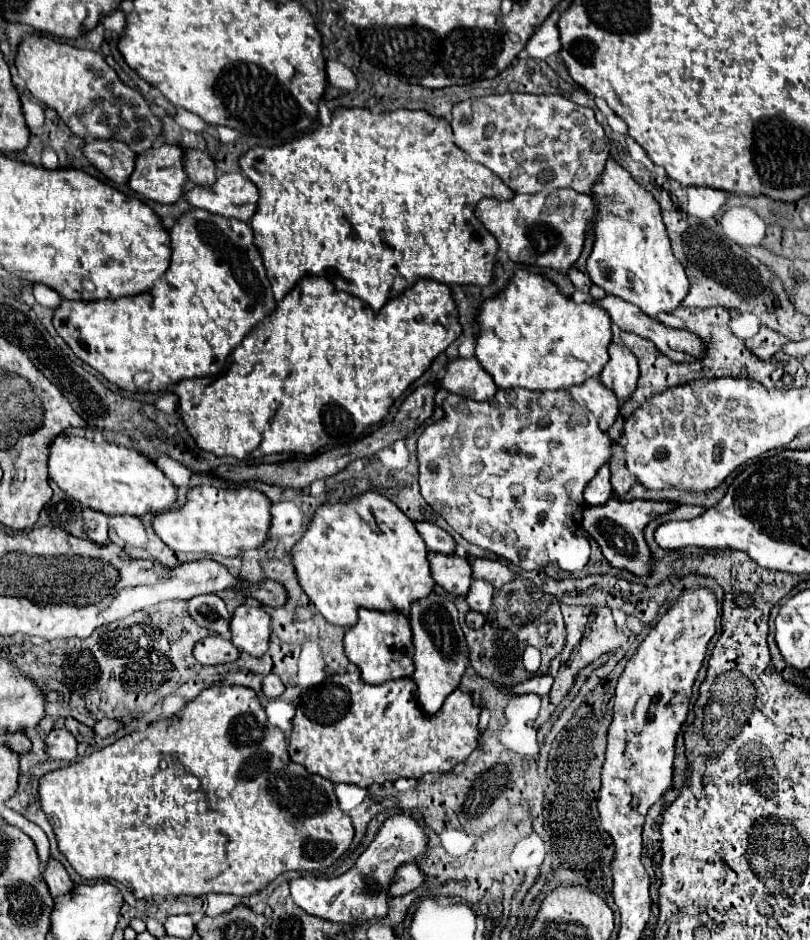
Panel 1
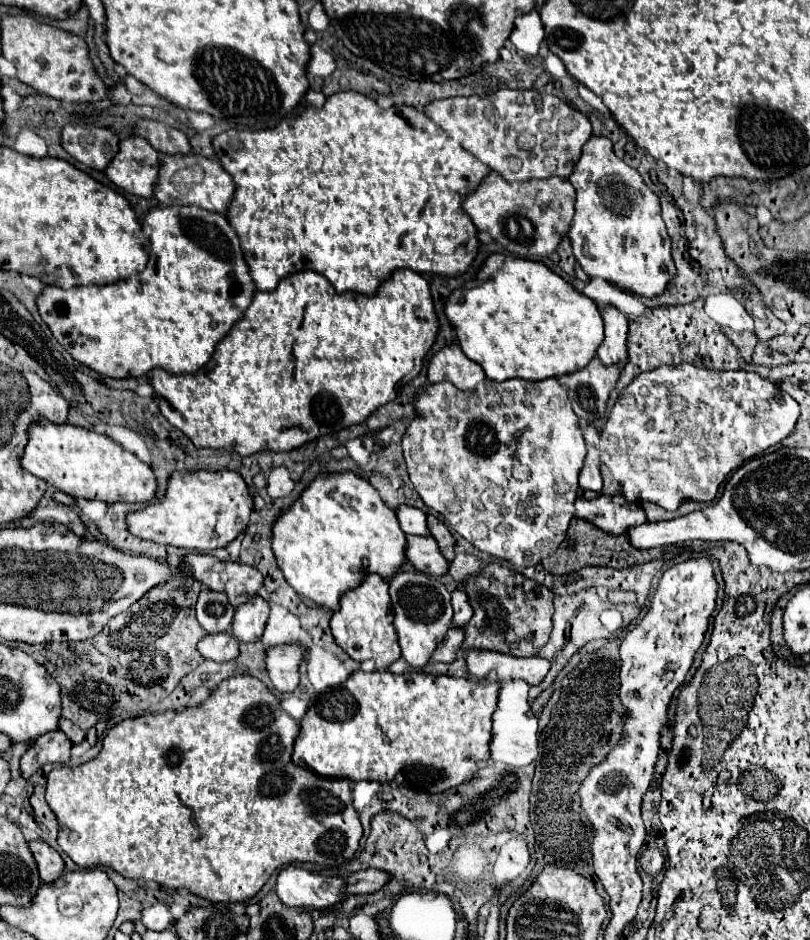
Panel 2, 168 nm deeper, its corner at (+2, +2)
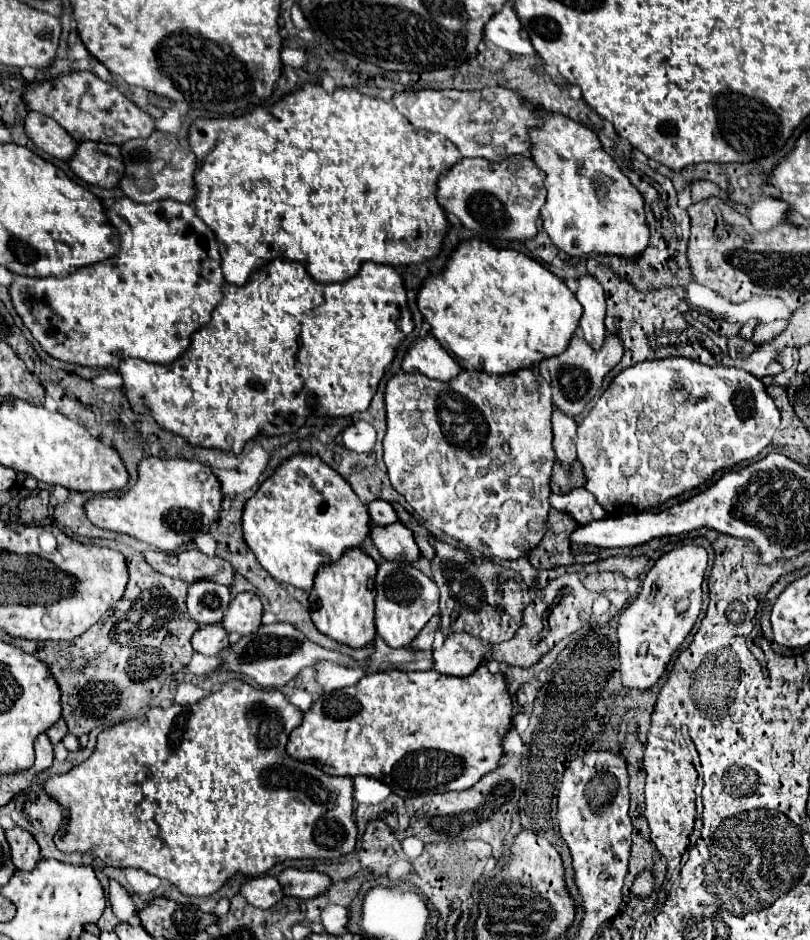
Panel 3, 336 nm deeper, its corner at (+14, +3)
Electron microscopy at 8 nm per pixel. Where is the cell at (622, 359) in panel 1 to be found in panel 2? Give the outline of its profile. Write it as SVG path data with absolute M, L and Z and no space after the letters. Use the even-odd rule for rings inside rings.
M606 307L600 311L600 315L604 319L604 341L596 355L604 365L624 363L628 359L628 353L626 353L628 319L616 307Z

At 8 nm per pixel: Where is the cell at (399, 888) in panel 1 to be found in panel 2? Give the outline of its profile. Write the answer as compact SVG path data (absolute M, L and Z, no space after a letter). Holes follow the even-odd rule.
M364 869L358 873L350 873L348 877L344 877L346 889L344 895L360 895L360 893L374 893L378 889L382 889L382 885L388 881L388 873L380 871L380 869Z

